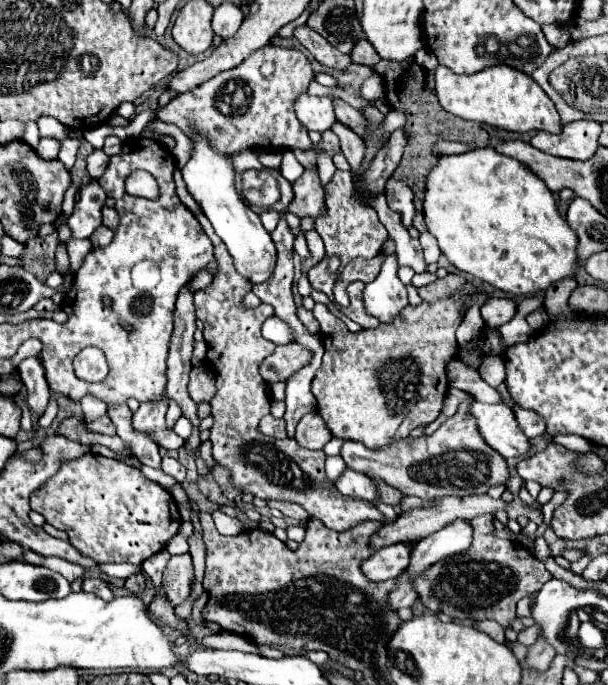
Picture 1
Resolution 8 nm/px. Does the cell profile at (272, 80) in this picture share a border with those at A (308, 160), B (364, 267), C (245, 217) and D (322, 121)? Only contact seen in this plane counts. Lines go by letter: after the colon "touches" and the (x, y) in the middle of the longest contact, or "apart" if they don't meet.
A: touches (301, 149)
B: apart
C: touches (209, 144)
D: touches (296, 114)

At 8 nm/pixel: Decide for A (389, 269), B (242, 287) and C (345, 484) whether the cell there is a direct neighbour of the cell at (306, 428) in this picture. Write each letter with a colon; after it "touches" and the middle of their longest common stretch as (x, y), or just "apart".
A: apart
B: touches (305, 447)
C: apart

